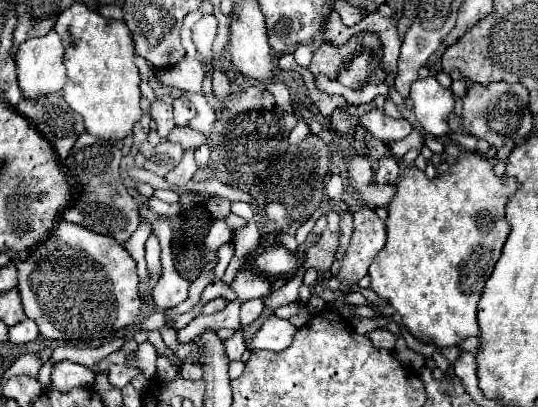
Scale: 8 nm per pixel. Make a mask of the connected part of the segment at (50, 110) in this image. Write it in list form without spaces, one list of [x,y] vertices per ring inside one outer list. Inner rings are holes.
[[[62,95],[44,97],[44,101],[20,101],[16,111],[26,117],[32,127],[52,145],[60,159],[68,157],[68,151],[84,133],[84,121],[80,115],[68,111]]]

